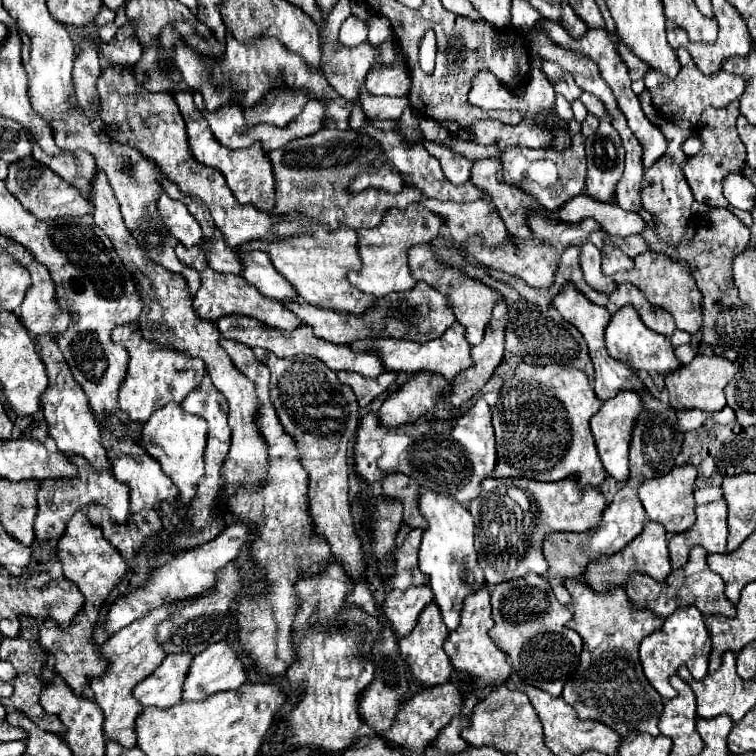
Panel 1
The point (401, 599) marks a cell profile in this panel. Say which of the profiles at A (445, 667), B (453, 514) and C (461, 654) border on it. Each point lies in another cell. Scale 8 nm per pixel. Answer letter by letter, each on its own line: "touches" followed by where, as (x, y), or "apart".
A: touches (416, 621)
B: touches (430, 590)
C: apart

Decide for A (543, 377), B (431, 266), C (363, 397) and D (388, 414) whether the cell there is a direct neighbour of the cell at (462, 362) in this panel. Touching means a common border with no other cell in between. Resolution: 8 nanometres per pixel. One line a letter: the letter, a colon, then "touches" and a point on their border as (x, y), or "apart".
A: apart
B: touches (464, 332)
C: touches (390, 370)
D: touches (434, 374)

